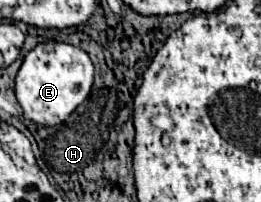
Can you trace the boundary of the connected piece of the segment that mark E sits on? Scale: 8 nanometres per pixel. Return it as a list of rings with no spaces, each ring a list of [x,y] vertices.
[[[68,43],[36,45],[22,61],[16,75],[16,97],[28,121],[50,127],[62,123],[90,93],[94,81],[94,65],[86,51]]]

